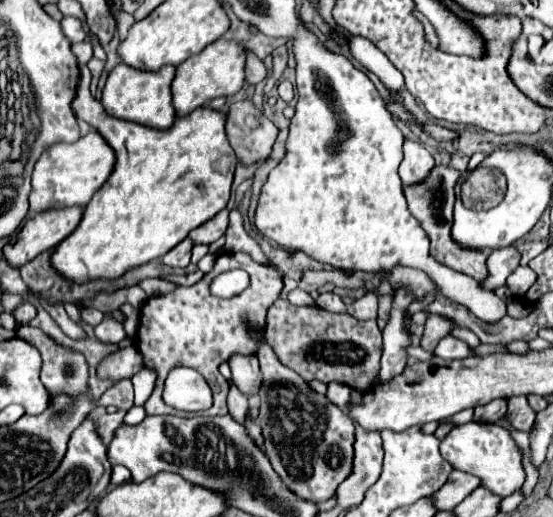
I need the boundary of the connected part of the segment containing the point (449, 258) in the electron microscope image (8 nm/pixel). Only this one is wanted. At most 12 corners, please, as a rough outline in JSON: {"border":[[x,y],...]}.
{"border":[[435,166],[405,186],[409,212],[431,238],[431,256],[477,280],[487,252],[451,238],[457,170]]}

